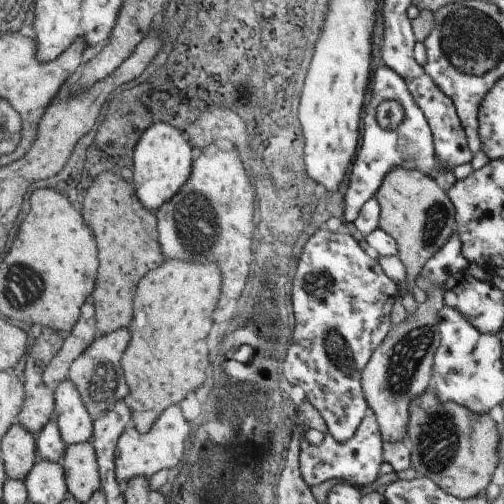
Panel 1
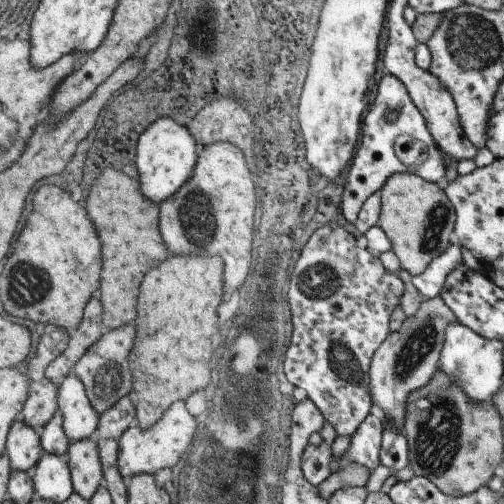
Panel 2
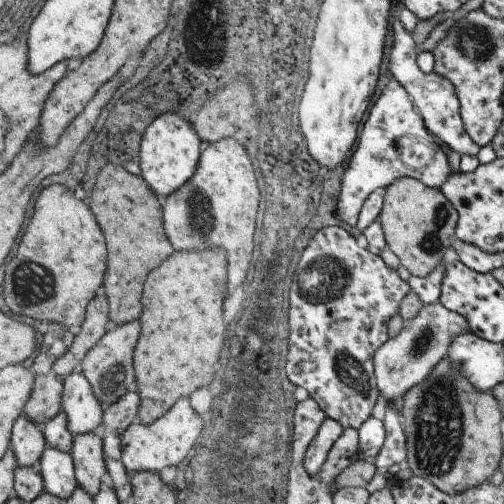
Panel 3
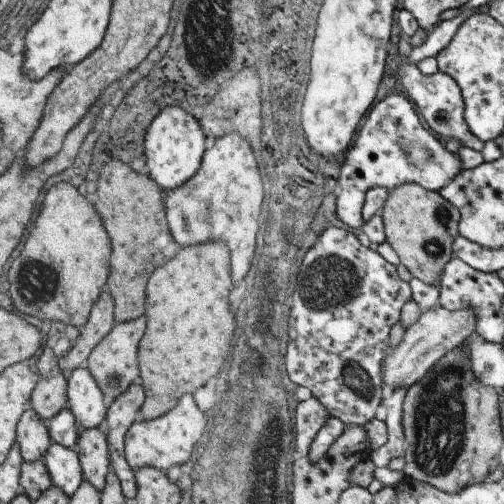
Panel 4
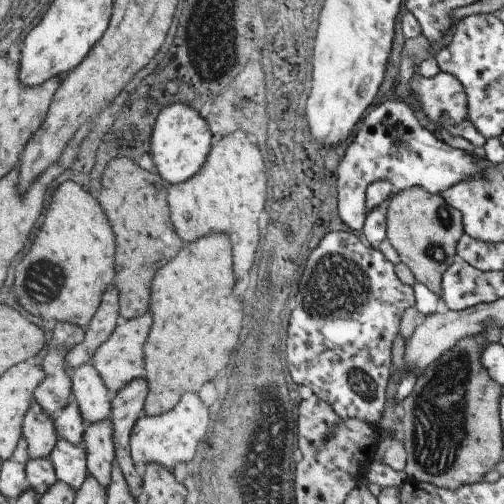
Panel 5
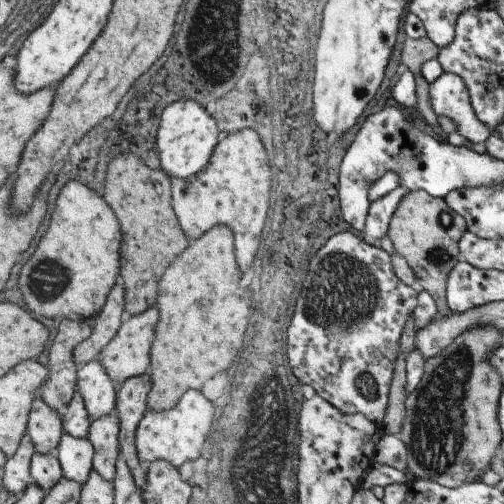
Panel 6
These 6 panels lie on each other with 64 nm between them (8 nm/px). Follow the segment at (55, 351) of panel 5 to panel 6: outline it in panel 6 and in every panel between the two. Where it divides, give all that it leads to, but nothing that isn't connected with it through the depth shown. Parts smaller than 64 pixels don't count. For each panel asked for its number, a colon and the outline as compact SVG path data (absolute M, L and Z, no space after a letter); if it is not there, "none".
6: M63 320L59 330L57 330L57 336L53 340L53 346L49 350L49 380L41 386L41 392L39 392L39 398L51 408L55 410L59 416L65 414L65 410L69 408L73 396L77 394L77 372L79 372L79 366L75 366L73 362L73 352L77 352L77 346L79 344L85 344L85 340L89 340L89 336L93 336L93 326L91 322L79 322L79 320Z

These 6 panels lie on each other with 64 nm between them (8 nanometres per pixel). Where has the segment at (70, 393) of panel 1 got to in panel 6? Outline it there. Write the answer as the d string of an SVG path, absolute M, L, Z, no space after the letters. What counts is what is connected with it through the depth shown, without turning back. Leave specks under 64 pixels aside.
M99 360L87 364L85 368L79 368L77 392L83 398L91 422L117 412L117 390L119 388L111 382L105 368L101 368Z

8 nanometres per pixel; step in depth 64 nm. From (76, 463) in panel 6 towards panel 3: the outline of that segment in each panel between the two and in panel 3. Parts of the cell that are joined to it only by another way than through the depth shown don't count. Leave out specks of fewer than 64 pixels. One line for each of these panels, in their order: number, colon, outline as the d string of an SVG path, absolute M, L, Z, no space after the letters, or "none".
3: M47 448L37 468L45 480L45 494L53 494L61 500L69 500L79 488L75 476L75 458L71 452L67 454L57 448Z
4: M53 444L43 462L47 464L47 470L53 478L53 488L59 488L63 494L73 498L85 482L79 452L69 450L63 444Z
5: M59 440L57 448L49 456L57 478L63 484L69 484L75 492L83 488L83 484L89 480L89 464L87 464L87 450L85 446L75 446L69 440Z

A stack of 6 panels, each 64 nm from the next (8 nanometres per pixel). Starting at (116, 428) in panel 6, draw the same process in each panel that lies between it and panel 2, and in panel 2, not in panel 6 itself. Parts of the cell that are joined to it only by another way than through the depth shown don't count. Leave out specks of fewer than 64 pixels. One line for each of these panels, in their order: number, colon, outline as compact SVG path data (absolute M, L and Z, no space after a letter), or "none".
2: M87 438L71 444L69 454L65 456L73 474L75 494L81 494L89 502L99 492L105 482L105 470L101 462L101 450L95 438Z
3: M93 432L77 436L71 454L75 458L75 476L79 488L95 498L105 484L105 474L109 472L105 464L105 442L101 434Z
4: M105 428L99 430L81 430L79 432L79 458L83 464L85 482L91 482L97 492L103 492L111 472L109 456L109 438Z
5: M103 420L101 424L87 426L83 446L87 450L89 476L95 476L101 486L109 488L113 484L113 468L117 460L115 444L115 424L113 420Z

